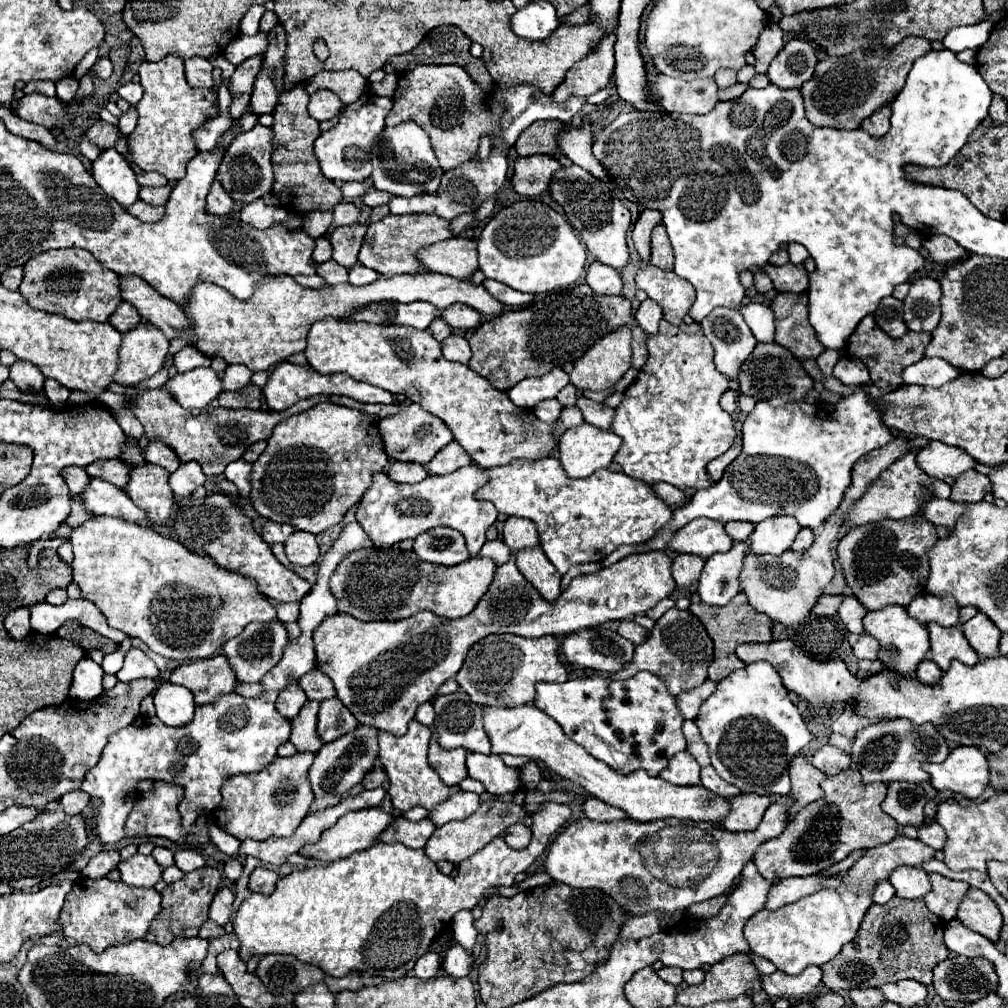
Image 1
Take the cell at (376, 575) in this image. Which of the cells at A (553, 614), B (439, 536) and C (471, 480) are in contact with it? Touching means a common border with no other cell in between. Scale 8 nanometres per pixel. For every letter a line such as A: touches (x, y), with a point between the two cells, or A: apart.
A: touches (424, 610)
B: touches (437, 563)
C: touches (384, 547)

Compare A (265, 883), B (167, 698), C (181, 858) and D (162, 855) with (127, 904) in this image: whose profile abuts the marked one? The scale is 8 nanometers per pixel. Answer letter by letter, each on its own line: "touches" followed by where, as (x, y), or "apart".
A: apart
B: apart
C: apart
D: apart

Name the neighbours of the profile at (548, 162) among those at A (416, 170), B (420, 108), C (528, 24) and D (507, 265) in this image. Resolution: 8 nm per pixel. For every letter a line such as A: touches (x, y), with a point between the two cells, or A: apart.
A: apart
B: apart
C: apart
D: touches (527, 197)

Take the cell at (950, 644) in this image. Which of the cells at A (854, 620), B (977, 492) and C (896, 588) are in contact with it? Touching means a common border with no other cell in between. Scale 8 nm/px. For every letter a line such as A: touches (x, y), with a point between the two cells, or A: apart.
A: apart
B: apart
C: apart

